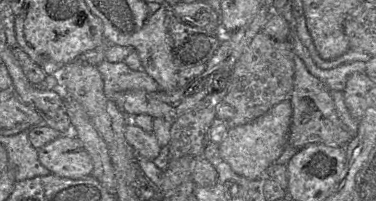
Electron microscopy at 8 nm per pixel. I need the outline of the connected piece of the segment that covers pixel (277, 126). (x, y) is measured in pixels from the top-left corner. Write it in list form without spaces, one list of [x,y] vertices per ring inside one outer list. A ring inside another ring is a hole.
[[[287,99],[247,124],[228,128],[222,141],[218,143],[220,156],[237,174],[247,179],[265,177],[267,168],[279,158],[288,145],[291,118],[292,106]]]

